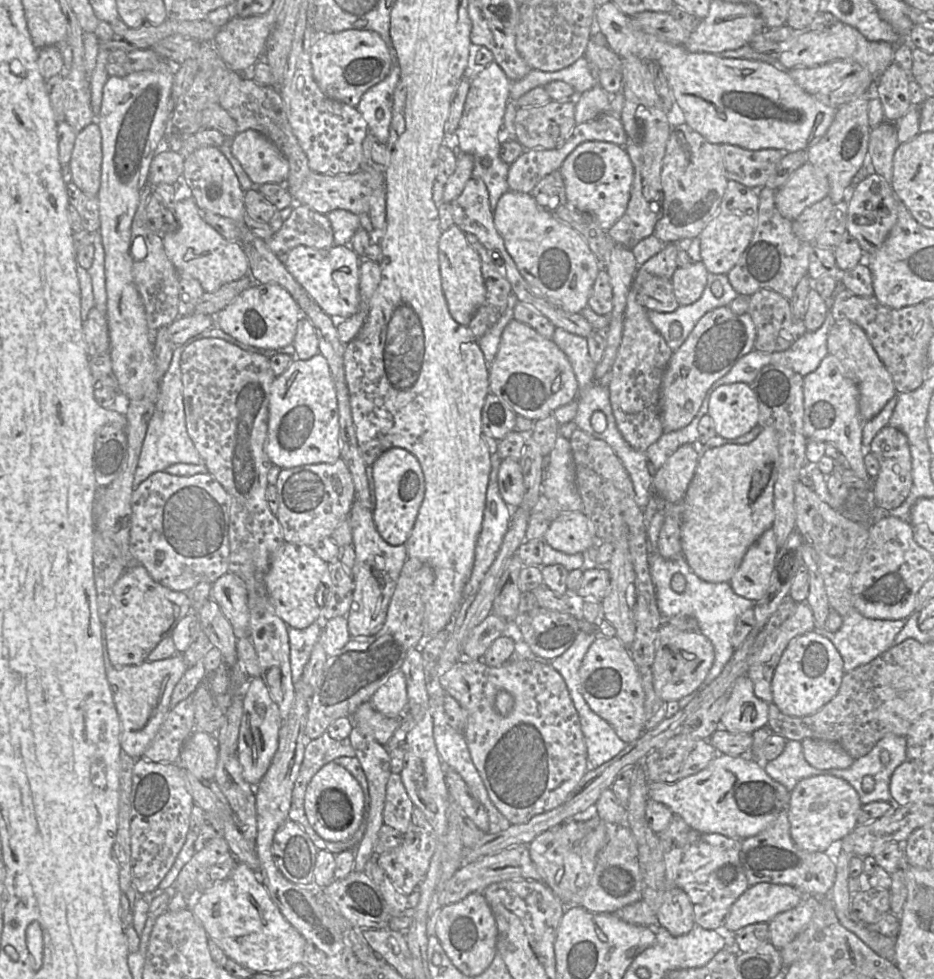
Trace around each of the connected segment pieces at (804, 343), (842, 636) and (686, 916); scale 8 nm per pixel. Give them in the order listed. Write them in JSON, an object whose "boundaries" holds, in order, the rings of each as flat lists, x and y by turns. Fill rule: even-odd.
{"boundaries":[[[828,311,823,325,818,330,807,331,798,340,796,340,789,349,781,352,762,352,753,349,751,352,743,356,726,375,718,379,708,392,713,392,719,386,733,382,742,382,750,385,753,382,753,372,755,370,760,371,764,366,770,364,786,366,803,377,806,376,807,374,815,371,819,367,821,361,829,354,827,348,827,337,830,328,836,323,837,321,834,320],[747,368,750,368,751,371,746,374,744,369,746,371]],[[856,609,844,617,843,624,836,632,825,628,815,629,818,634,828,638,843,659,845,673,866,665,883,654,894,645,897,634,901,631,905,620,875,620,861,615]],[[668,885,663,903,656,916,659,925,667,929,673,936,689,933,696,924,688,896,675,886]]]}

